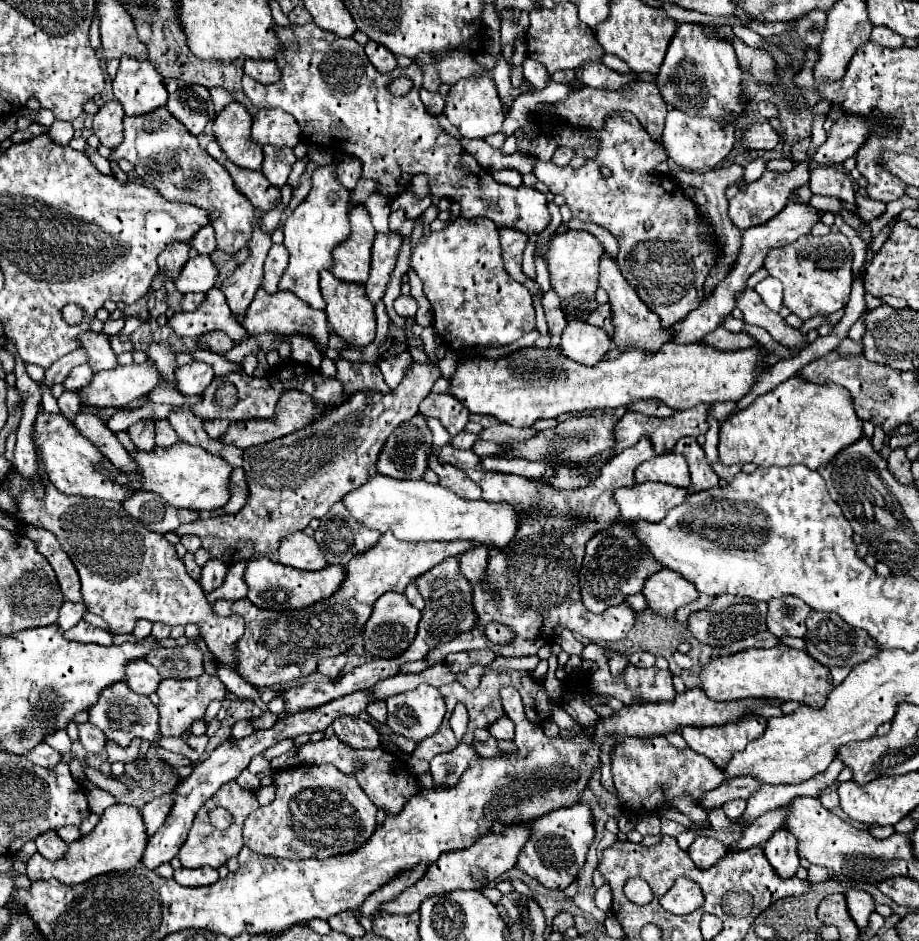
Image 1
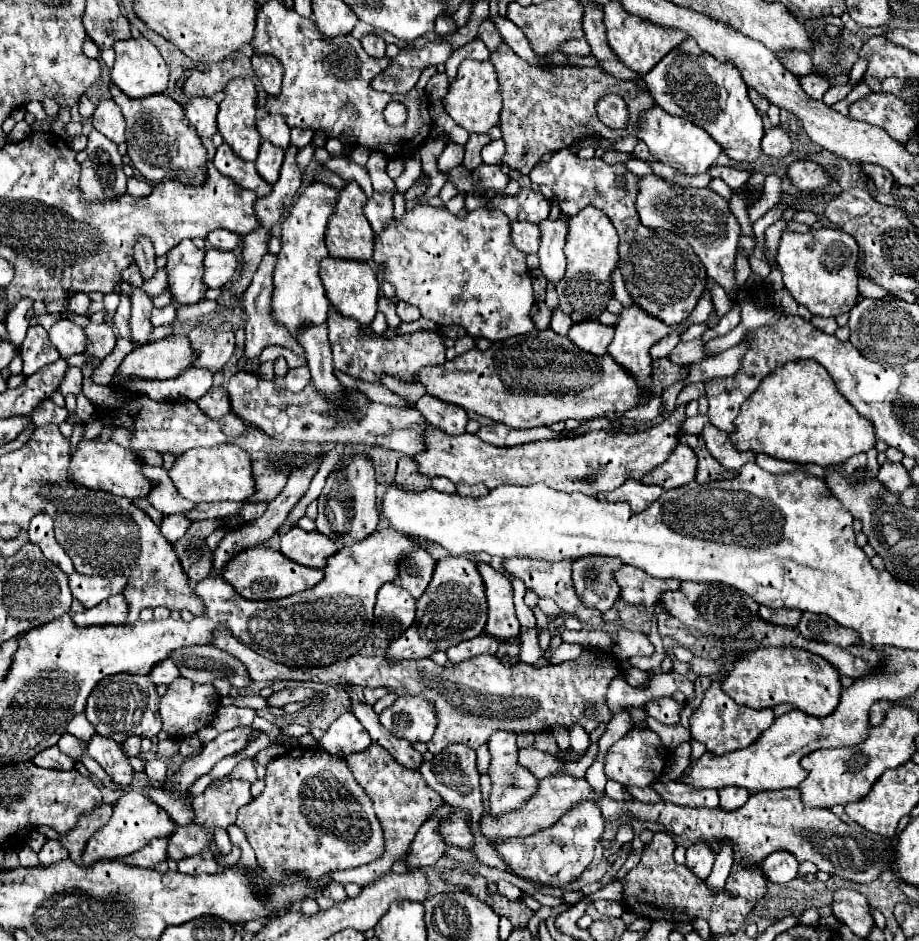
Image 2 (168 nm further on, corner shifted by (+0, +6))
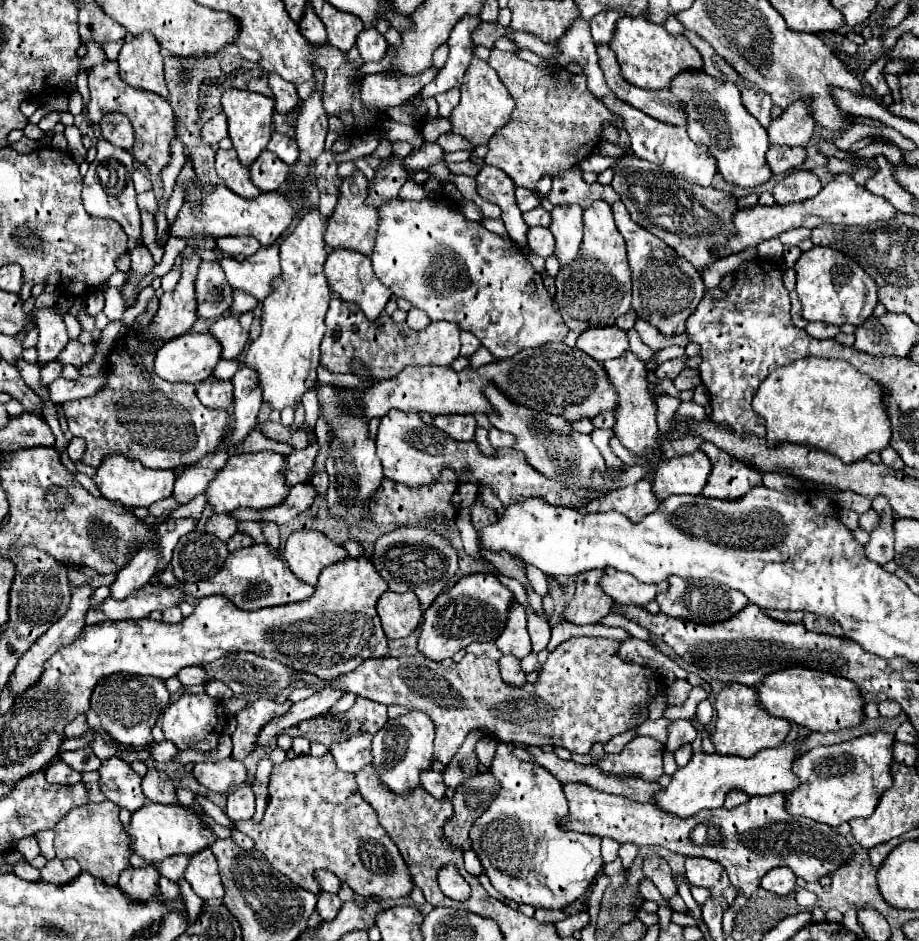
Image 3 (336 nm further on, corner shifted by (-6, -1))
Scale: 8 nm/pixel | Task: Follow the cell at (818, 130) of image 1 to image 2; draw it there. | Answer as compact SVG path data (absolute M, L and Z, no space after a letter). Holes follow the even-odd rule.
M836 85L831 86L830 89L824 94L823 101L828 106L832 106L836 102L844 99L854 88L854 85Z

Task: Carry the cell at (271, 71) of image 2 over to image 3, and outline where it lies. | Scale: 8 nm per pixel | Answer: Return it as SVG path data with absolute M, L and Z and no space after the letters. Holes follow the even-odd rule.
M270 74L270 88L274 92L274 100L276 100L276 112L280 114L288 114L290 110L294 110L298 106L298 92L296 88L282 80L278 74Z

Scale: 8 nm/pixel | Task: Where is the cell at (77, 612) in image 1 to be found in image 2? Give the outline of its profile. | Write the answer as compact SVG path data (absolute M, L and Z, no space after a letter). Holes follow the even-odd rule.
M72 573L70 575L70 591L72 591L72 597L76 601L82 603L84 609L90 609L94 605L98 605L100 601L112 597L112 595L118 595L126 585L126 577L122 575L116 575L116 577L100 577L100 575L76 575Z

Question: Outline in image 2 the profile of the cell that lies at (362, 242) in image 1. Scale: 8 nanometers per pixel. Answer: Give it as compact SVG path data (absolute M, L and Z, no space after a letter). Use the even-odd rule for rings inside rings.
M348 183L336 203L336 211L330 217L328 231L326 231L326 247L330 257L340 257L340 259L356 259L356 261L370 261L372 259L372 245L374 245L374 233L370 229L368 219L364 217L364 205L366 205L366 195L358 187L358 183Z

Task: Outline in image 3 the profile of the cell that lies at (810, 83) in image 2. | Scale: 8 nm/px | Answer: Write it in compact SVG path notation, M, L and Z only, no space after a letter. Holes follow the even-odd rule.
M802 100L788 106L788 110L784 110L780 118L770 122L766 132L770 146L806 146L814 132L814 120L808 104Z

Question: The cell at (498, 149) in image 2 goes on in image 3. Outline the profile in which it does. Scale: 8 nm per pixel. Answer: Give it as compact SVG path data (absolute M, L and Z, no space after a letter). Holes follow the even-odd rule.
M466 160L466 162L454 162L454 164L450 164L450 170L456 172L456 174L470 174L470 176L476 176L478 170L480 170L480 166L478 166L476 162L472 162L472 160Z

